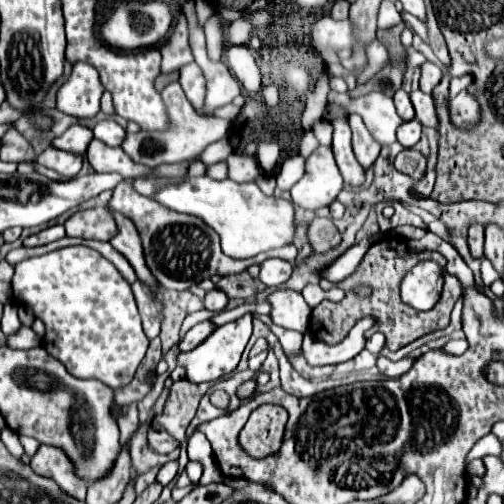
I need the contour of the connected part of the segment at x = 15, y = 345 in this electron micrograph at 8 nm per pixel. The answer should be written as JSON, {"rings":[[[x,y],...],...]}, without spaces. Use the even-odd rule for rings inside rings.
{"rings":[[[21,327],[17,333],[13,333],[13,337],[7,337],[7,345],[11,349],[31,349],[37,347],[41,343],[41,339],[33,333],[31,327]]]}

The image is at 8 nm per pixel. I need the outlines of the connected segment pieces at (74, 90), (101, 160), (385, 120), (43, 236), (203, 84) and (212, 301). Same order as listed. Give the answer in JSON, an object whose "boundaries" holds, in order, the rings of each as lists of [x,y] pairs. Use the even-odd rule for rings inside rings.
{"boundaries":[[[[75,63],[69,79],[57,91],[57,109],[77,119],[91,119],[99,113],[103,91],[97,69],[89,63]]],[[[97,139],[87,147],[87,161],[97,173],[121,173],[123,177],[149,177],[153,171],[151,167],[133,163],[121,147],[107,147]]],[[[331,90],[328,98],[329,102],[344,107],[349,113],[359,113],[371,137],[381,147],[395,141],[395,129],[403,123],[403,119],[397,115],[391,97],[383,93],[367,93],[359,99],[352,99],[347,92],[336,94]]],[[[53,225],[53,227],[47,227],[35,235],[29,235],[23,245],[25,247],[37,247],[37,245],[47,245],[51,241],[57,241],[57,239],[63,239],[65,237],[65,227],[63,225]]],[[[197,63],[185,65],[181,69],[181,79],[179,79],[189,103],[195,107],[197,113],[203,115],[203,107],[205,107],[205,91],[207,91],[207,81],[203,71],[199,69]]],[[[213,289],[205,295],[205,309],[213,311],[213,313],[219,313],[219,311],[225,309],[227,301],[229,301],[229,297],[225,293],[221,293],[219,289]]]]}

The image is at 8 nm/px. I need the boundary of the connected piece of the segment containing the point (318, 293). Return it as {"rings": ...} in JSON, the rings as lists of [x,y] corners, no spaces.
{"rings":[[[307,285],[303,291],[301,291],[303,299],[307,301],[309,307],[315,307],[317,303],[321,303],[325,299],[325,291],[319,287],[319,285]]]}

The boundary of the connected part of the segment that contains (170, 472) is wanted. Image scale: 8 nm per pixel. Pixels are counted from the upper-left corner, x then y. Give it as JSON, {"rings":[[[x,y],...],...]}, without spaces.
{"rings":[[[167,461],[167,463],[159,469],[157,481],[161,481],[161,485],[167,485],[167,483],[177,475],[177,469],[179,469],[179,463],[177,463],[177,461]]]}

